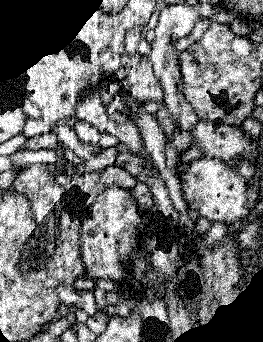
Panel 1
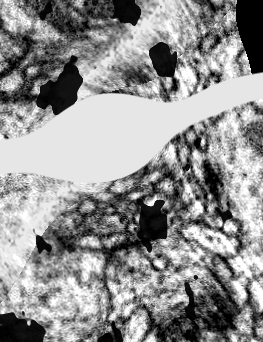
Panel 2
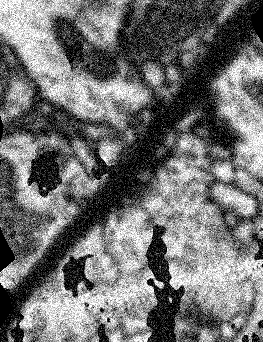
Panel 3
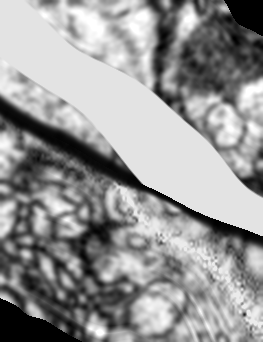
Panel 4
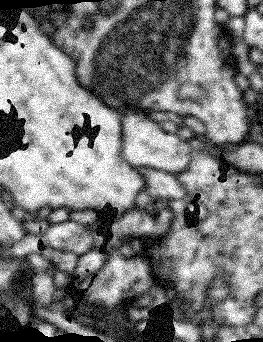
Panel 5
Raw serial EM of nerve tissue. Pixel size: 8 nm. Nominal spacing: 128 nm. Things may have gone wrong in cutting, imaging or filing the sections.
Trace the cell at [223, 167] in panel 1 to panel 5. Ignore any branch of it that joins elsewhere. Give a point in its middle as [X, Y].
[146, 145]

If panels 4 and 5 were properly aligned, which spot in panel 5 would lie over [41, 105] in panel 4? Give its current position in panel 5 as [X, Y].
[28, 111]

